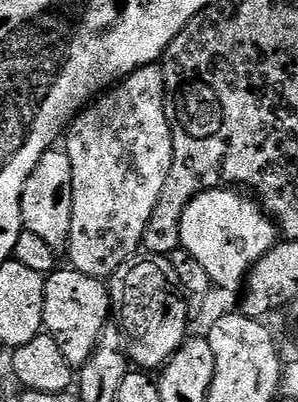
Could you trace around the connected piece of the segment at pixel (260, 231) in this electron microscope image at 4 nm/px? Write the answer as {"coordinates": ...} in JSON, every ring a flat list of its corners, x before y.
{"coordinates":[[226,186,200,193,182,212,178,231,181,247,186,248,200,266,204,266,211,285,226,292,234,292,237,288,239,291,245,285,252,266,260,262,260,258,264,258,276,243,274,222,266,215,261,203,241,194,246,195]]}

